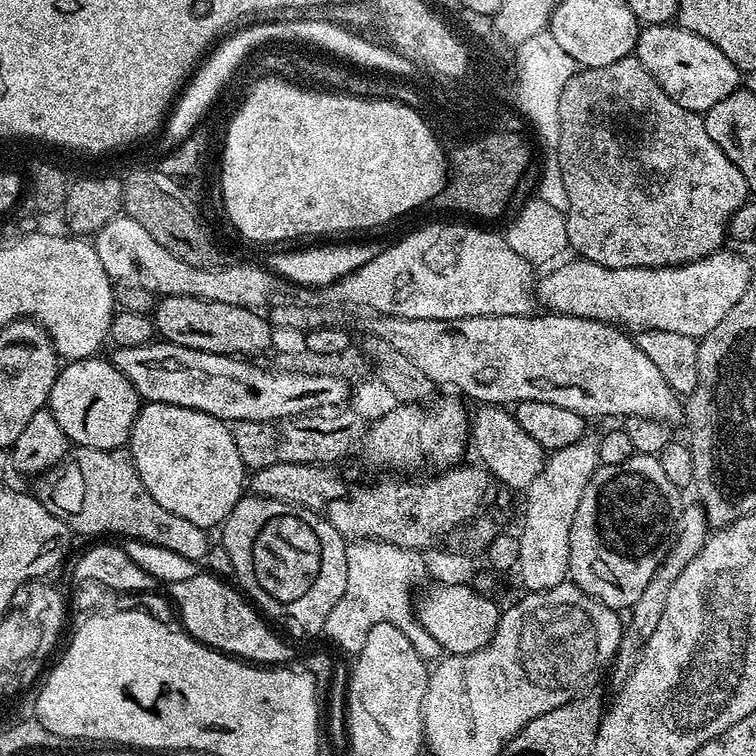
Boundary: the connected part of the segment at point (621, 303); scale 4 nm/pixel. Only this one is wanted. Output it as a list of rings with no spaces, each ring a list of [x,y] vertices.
[[[721,250],[711,252],[700,260],[692,260],[689,264],[679,264],[669,268],[607,268],[598,266],[589,260],[572,258],[569,264],[560,264],[553,272],[539,277],[534,288],[537,301],[545,304],[545,309],[561,316],[577,316],[601,320],[607,324],[623,326],[628,330],[674,330],[674,334],[686,334],[697,338],[710,334],[726,314],[730,314],[730,306],[742,298],[742,290],[746,290],[750,279],[748,264],[736,252]]]

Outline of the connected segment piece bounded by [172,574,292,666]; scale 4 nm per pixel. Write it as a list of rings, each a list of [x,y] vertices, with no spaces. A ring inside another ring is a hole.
[[[212,574],[205,575],[188,576],[172,584],[172,596],[184,623],[181,624],[183,631],[210,648],[260,666],[280,666],[288,662],[292,656],[292,648],[287,644],[289,641],[283,635],[275,636],[267,628],[269,625],[265,617],[235,587],[227,588],[223,579]]]

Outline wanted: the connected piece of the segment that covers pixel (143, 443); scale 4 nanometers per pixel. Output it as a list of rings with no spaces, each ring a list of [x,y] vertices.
[[[145,403],[136,415],[136,421],[132,427],[132,435],[129,436],[127,447],[130,449],[130,455],[146,490],[150,490],[150,498],[162,506],[162,510],[170,510],[170,514],[178,514],[178,518],[186,518],[186,522],[194,522],[194,526],[205,530],[212,530],[212,527],[223,525],[225,518],[234,510],[234,506],[239,502],[241,496],[246,492],[246,469],[242,458],[238,458],[238,446],[234,446],[231,427],[225,421],[214,418],[205,412],[190,410],[182,406],[170,406],[169,404],[150,404]]]

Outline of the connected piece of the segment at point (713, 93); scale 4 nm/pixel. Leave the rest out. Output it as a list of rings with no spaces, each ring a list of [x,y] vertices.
[[[675,23],[641,27],[636,34],[634,54],[638,62],[654,74],[654,82],[658,82],[658,86],[678,102],[678,106],[686,106],[686,110],[691,112],[706,113],[714,102],[722,102],[722,98],[741,87],[740,69],[726,58],[726,54],[722,54],[722,50],[718,50],[718,46],[714,46],[714,42],[706,42],[706,38]]]

